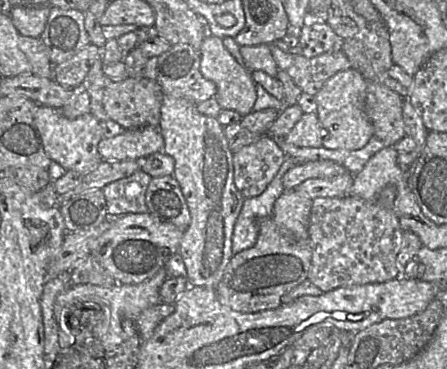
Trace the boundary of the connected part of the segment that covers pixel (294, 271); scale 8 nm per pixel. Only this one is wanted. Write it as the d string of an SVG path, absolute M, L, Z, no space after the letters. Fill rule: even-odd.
M270 217L258 220L255 245L233 254L221 282L216 287L220 303L241 313L255 313L275 309L282 296L307 279L311 268L310 239L299 240Z

